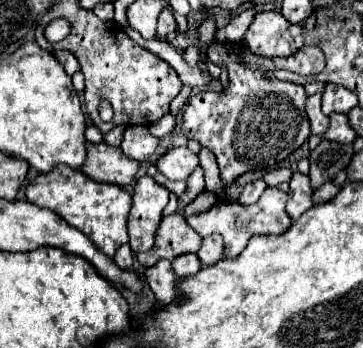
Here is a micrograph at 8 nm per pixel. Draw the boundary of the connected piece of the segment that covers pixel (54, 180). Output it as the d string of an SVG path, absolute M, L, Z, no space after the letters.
M58 165L50 173L40 173L26 187L26 199L38 207L60 215L68 225L80 229L104 255L114 257L116 247L128 243L128 213L132 197L124 187L112 183L98 183L68 165Z

